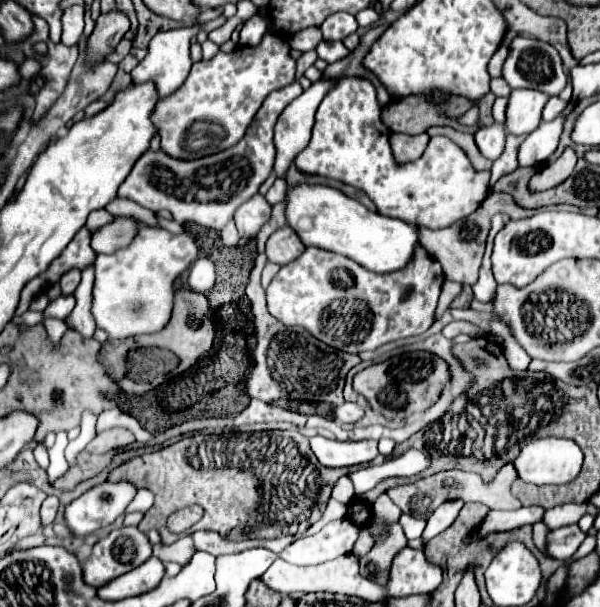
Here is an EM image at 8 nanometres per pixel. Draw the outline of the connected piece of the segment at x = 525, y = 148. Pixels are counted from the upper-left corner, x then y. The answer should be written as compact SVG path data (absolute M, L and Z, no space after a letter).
M573 104L555 120L551 122L541 122L537 130L533 130L523 144L519 146L519 166L541 166L541 162L545 162L557 148L559 144L559 136L561 136L561 128L563 128L563 120L565 114L569 114L569 110L573 108Z

